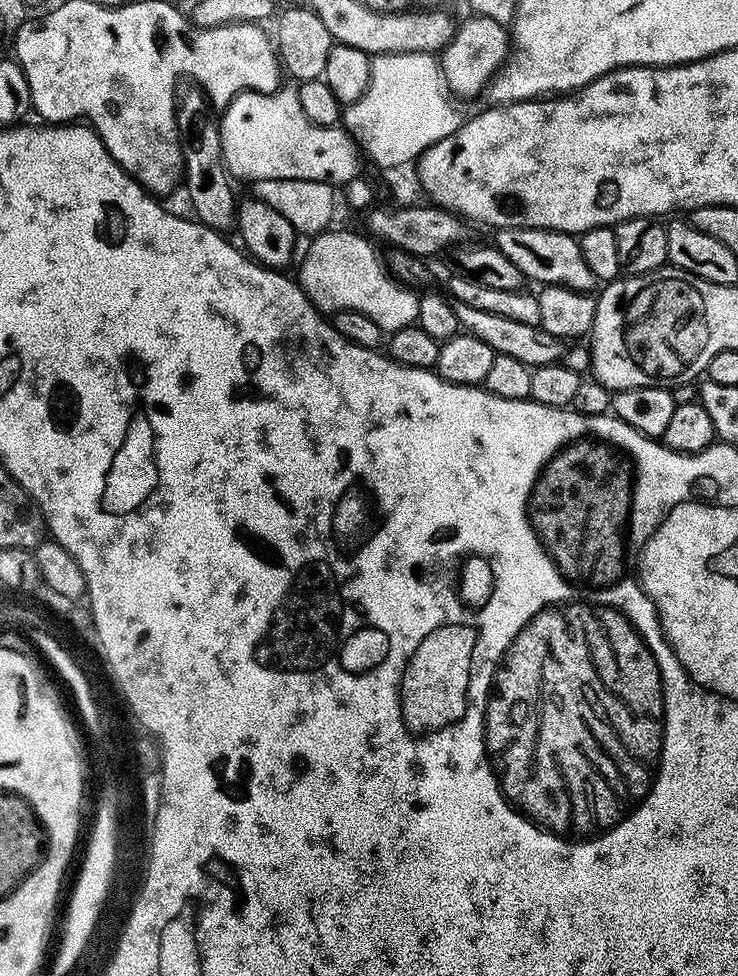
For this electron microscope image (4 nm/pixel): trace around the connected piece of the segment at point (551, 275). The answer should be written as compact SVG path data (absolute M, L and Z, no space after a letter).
M501 228L495 233L494 246L524 276L525 281L547 286L549 288L565 288L575 292L595 293L598 281L594 273L586 266L582 258L580 241L575 235L566 232L547 232L537 228Z

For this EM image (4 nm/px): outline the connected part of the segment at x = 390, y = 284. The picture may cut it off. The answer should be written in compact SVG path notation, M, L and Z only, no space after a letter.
M327 230L317 235L308 253L299 261L298 283L310 298L316 311L357 312L372 324L377 324L385 334L413 327L419 318L421 297L411 288L405 288L391 272L385 261L376 253L377 245L371 239L363 240L352 232Z

